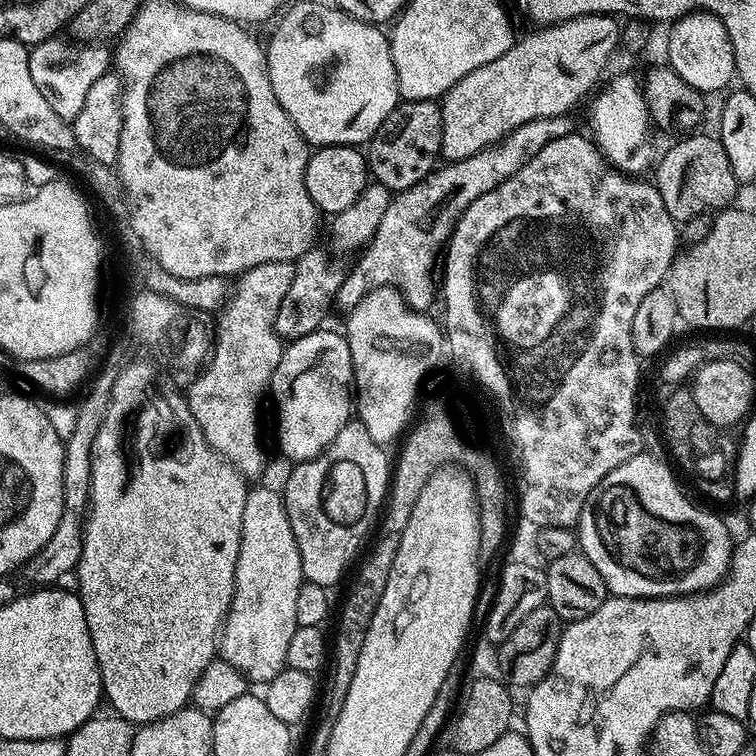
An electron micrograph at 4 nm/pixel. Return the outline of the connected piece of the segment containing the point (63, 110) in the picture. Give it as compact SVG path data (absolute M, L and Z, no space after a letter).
M53 38L35 45L29 51L28 61L30 75L34 77L42 98L46 98L46 103L54 110L54 114L58 114L58 118L70 122L78 110L82 110L82 101L86 99L90 86L94 86L94 82L98 82L98 78L109 71L110 52L104 46L79 46L70 42L66 44L63 40Z

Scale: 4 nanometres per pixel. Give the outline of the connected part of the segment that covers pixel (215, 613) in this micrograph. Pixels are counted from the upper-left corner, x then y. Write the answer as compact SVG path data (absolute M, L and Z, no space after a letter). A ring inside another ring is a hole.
M142 370L131 371L130 375L120 380L119 387L113 387L108 413L105 414L105 420L93 442L91 469L90 507L87 509L86 523L83 525L84 545L80 562L74 571L74 578L80 583L78 595L82 602L82 610L86 614L90 642L94 642L94 654L100 671L102 692L107 703L108 700L112 703L111 711L119 719L126 720L133 726L149 724L185 707L192 699L192 691L202 670L206 670L206 666L210 666L210 662L217 659L220 629L232 601L234 570L238 562L238 550L242 538L242 506L246 506L249 485L245 477L241 476L227 460L221 459L204 441L199 426L193 424L191 416L177 411L172 400L154 394L154 390L150 388L149 379ZM132 419L137 420L136 425L128 424ZM124 435L132 436L136 453L132 456L132 477L128 480L128 489L120 492L120 436Z

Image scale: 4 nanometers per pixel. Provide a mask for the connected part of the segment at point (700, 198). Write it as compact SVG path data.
M695 132L681 137L672 145L668 153L656 164L654 183L658 194L662 194L662 202L677 222L688 221L695 216L723 210L733 203L738 182L734 178L734 170L730 166L730 158L726 158L725 147L715 135Z

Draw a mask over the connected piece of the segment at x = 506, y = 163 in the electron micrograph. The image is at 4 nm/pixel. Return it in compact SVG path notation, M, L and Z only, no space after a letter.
M571 115L547 116L534 118L518 130L514 130L498 144L470 154L470 158L462 158L455 162L445 163L433 168L422 182L404 192L395 193L386 206L386 215L378 222L378 230L374 238L359 253L356 265L340 281L340 289L336 292L335 303L350 310L367 292L374 288L397 288L404 295L404 301L415 312L427 313L428 307L438 300L438 280L432 277L432 267L437 267L438 253L452 238L456 223L462 214L482 194L502 186L506 178L518 174L542 150L542 146L550 146L554 138L573 135Z

